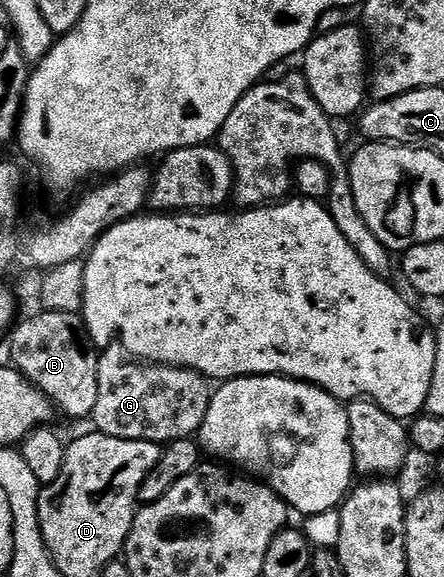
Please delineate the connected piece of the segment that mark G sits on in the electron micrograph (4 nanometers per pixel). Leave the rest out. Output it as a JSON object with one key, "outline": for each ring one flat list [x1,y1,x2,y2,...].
{"outline":[[116,347,105,348,99,354,96,370,98,403,94,403,91,420,96,421,95,428,99,432,118,439,157,443,183,441,199,434,214,392,209,378,201,373,173,365,129,363,125,354]]}

